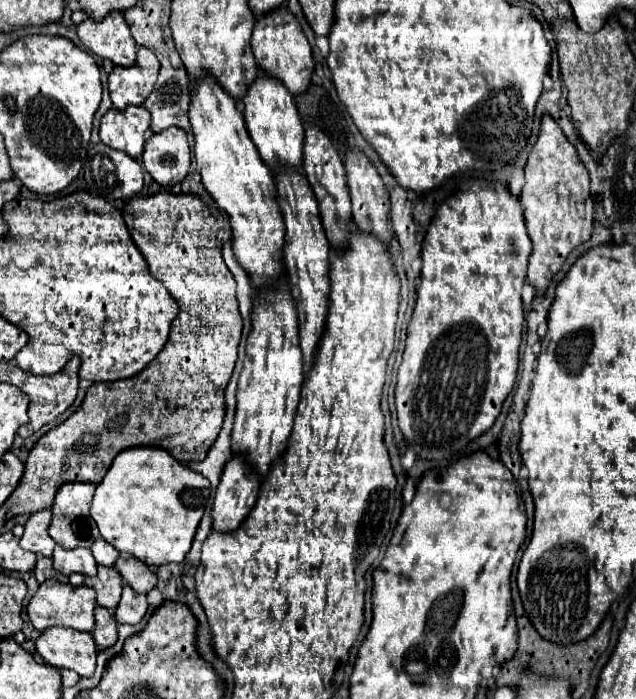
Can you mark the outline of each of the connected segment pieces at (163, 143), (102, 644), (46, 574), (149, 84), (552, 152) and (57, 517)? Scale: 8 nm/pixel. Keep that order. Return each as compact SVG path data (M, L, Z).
M168 128L152 134L142 152L142 164L160 186L180 184L190 168L190 146L182 128Z
M102 606L96 608L96 626L92 630L92 636L96 640L96 646L102 650L114 646L114 642L118 638L118 624L116 624L114 616Z
M38 556L38 562L36 562L36 568L34 568L34 574L36 574L36 580L38 580L40 584L42 584L44 580L48 580L48 578L58 578L60 582L66 582L66 580L68 580L66 576L62 576L60 572L54 570L52 560L46 558L46 556Z
M148 48L138 50L138 60L130 68L114 66L112 74L108 76L108 90L112 104L118 110L126 106L140 106L152 92L156 78L158 78L160 62Z
M548 114L542 116L540 134L528 156L524 174L526 184L520 202L524 206L528 236L532 240L528 278L534 286L534 294L544 294L552 276L562 268L568 252L586 242L592 234L594 202L590 194L590 174L578 158L576 148L566 140L556 120Z
M68 482L56 492L56 500L52 506L52 522L50 522L48 532L56 540L56 544L60 544L66 550L72 550L78 546L90 548L94 544L94 540L100 538L96 522L90 518L90 512L88 512L94 488L96 486L90 482Z

